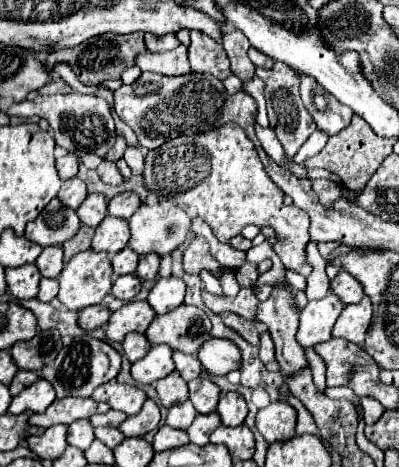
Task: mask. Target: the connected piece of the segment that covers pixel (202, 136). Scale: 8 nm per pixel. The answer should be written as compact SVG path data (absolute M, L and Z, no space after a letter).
M227 123L221 129L199 133L193 137L171 139L161 147L157 147L155 151L147 151L143 179L145 179L145 187L153 191L159 197L159 201L173 201L177 205L195 207L197 215L211 225L213 233L221 243L229 243L229 239L247 225L273 227L278 242L272 247L283 265L287 269L299 271L305 277L312 272L311 265L305 261L305 248L310 241L310 220L307 213L299 211L299 207L285 207L283 203L285 193L279 191L279 187L269 179L253 143L239 127L235 127L235 123Z

